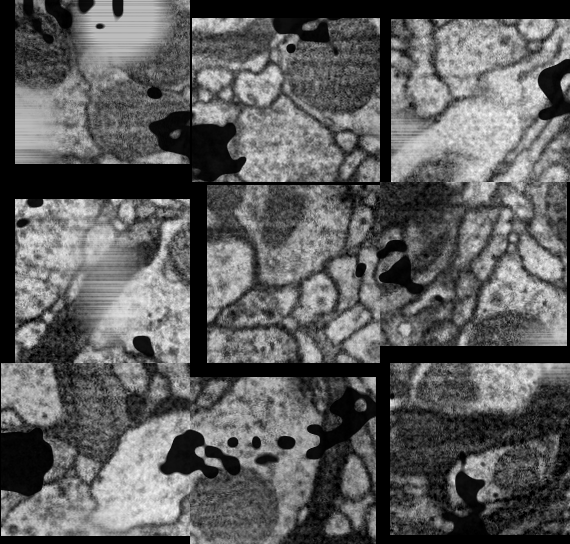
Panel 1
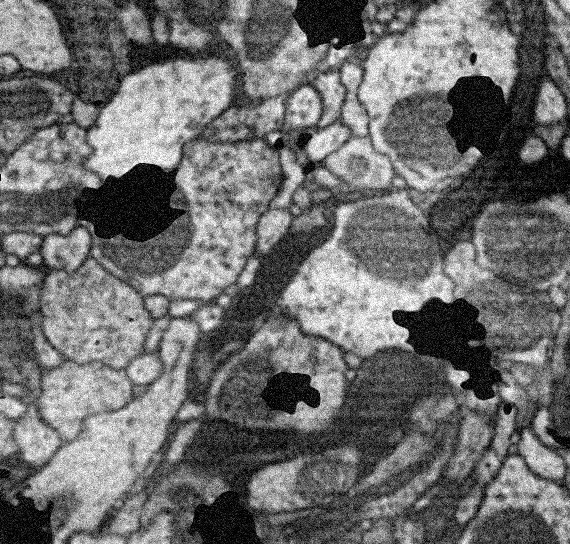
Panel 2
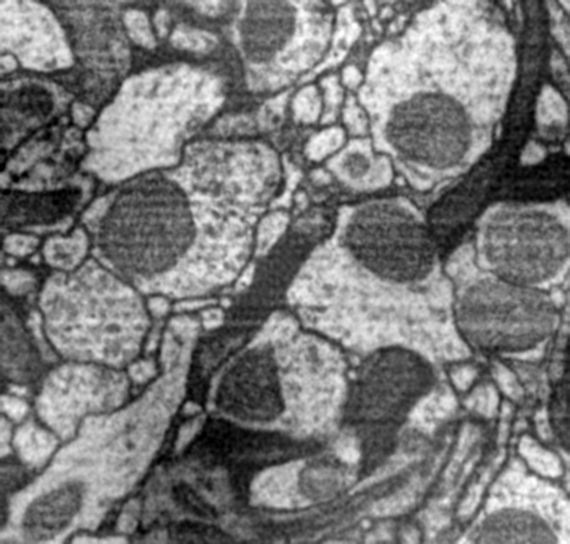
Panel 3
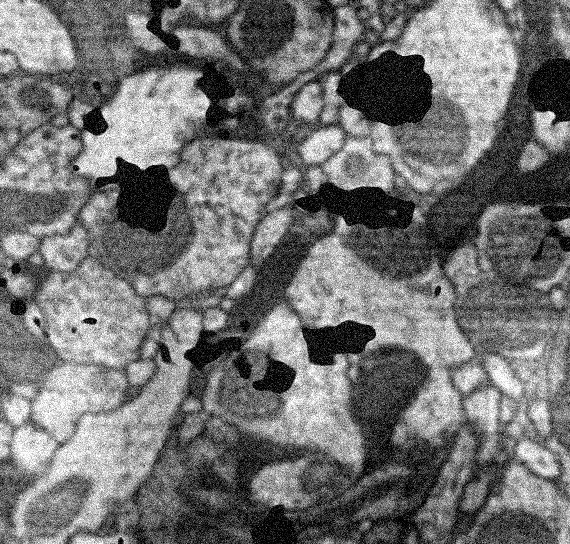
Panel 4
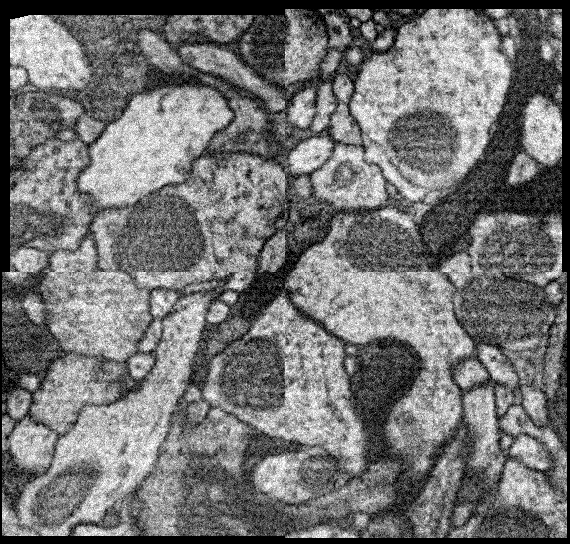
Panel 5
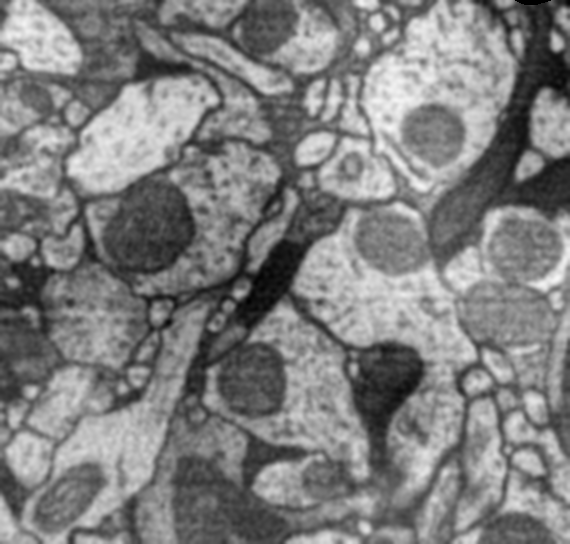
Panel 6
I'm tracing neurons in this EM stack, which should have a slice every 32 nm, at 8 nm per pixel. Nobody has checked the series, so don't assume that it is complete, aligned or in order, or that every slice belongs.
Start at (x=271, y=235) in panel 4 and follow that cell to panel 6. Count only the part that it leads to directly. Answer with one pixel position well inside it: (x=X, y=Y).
(x=268, y=236)

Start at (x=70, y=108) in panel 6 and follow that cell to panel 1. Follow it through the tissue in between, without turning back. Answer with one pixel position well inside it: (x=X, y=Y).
(x=87, y=468)

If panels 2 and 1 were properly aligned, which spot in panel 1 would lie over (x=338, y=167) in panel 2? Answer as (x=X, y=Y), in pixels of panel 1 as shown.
(x=355, y=351)

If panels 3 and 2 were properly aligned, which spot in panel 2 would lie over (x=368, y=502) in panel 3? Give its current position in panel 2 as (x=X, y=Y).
(x=368, y=502)

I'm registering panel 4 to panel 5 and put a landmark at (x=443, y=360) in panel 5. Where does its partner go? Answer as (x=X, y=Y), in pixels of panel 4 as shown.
(x=446, y=366)

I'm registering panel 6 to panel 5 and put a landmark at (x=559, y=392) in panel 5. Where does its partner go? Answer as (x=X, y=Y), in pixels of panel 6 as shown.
(x=562, y=398)

